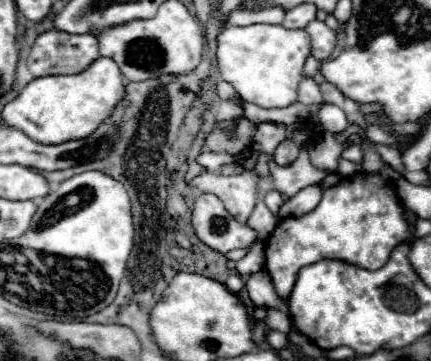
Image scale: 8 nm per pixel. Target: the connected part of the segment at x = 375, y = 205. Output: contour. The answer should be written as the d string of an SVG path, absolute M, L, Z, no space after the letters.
M359 172L325 190L313 212L291 216L277 224L265 242L265 270L269 272L277 294L287 298L301 268L329 258L365 270L377 270L387 264L393 248L405 242L407 236L409 224L403 218L403 206L397 200L393 184L379 178L379 174Z

